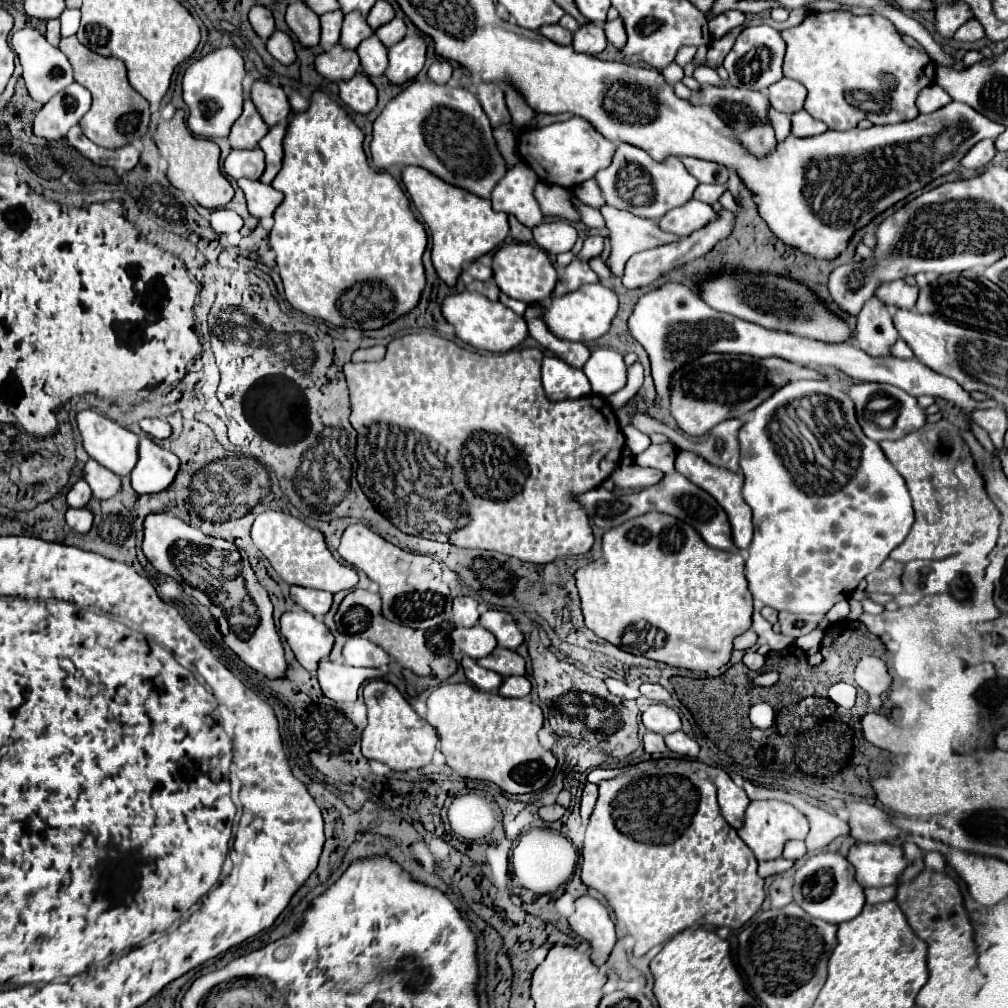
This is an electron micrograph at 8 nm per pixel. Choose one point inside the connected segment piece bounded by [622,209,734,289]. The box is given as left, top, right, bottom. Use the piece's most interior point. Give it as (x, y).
(642, 269)

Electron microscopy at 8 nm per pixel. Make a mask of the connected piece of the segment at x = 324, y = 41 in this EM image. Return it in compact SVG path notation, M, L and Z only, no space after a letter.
M332 11L332 13L326 13L320 17L320 23L322 23L322 39L320 39L320 47L324 51L330 51L338 39L340 39L340 27L342 27L342 11Z

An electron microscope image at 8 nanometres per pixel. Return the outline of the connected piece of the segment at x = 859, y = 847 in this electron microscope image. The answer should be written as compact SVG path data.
M856 843L848 861L854 865L856 881L862 887L896 885L898 875L908 867L902 847L896 843Z

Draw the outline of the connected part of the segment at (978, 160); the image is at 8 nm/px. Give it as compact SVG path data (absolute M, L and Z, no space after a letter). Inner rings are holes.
M984 139L980 143L976 143L962 159L960 159L960 167L964 169L984 169L990 159L994 157L994 141L992 139Z

